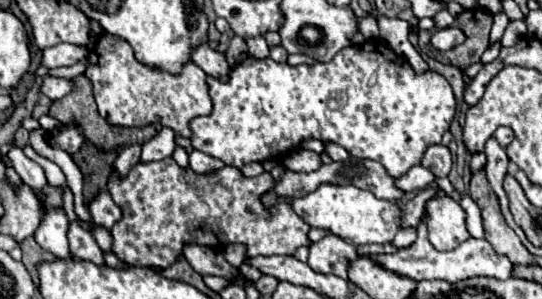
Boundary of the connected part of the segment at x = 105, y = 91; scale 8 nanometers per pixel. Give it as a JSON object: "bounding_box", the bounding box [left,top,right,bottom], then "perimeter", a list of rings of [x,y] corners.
{"bounding_box":[86,35,212,137],"perimeter":[[[100,35],[100,41],[88,55],[86,77],[92,81],[100,115],[118,127],[142,127],[160,121],[162,125],[172,127],[178,135],[190,137],[190,119],[212,111],[206,73],[194,65],[194,61],[188,61],[182,67],[182,73],[172,75],[138,61],[134,49],[130,49],[128,41],[122,41],[122,37]]]}

